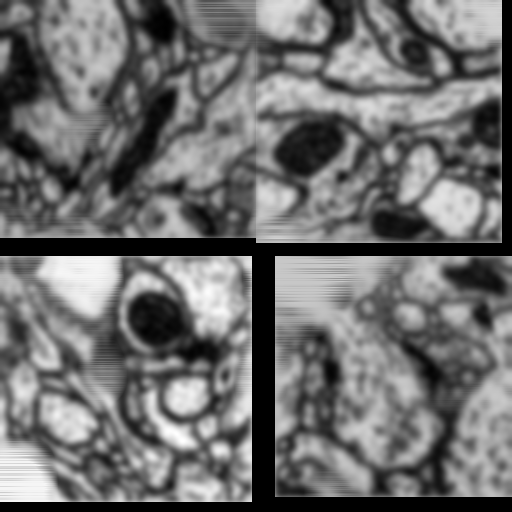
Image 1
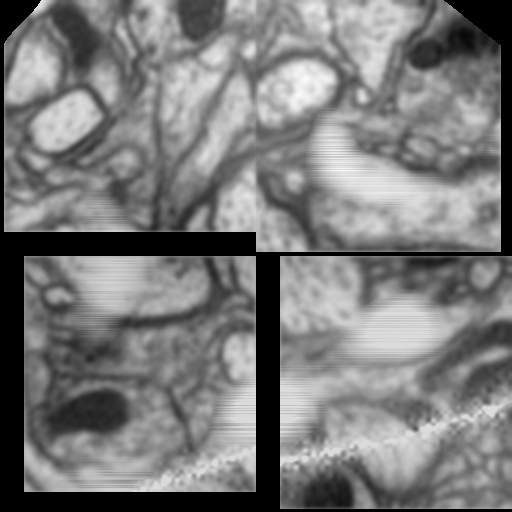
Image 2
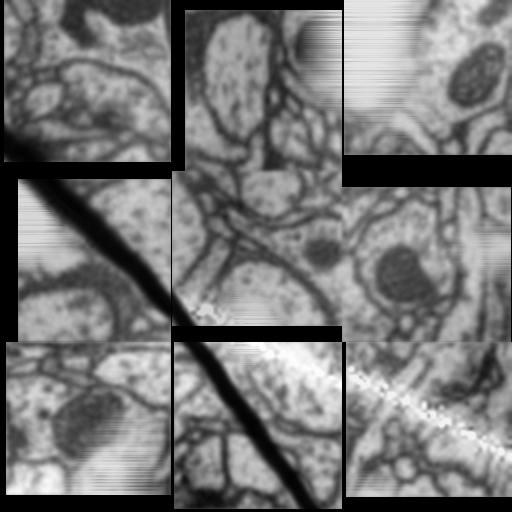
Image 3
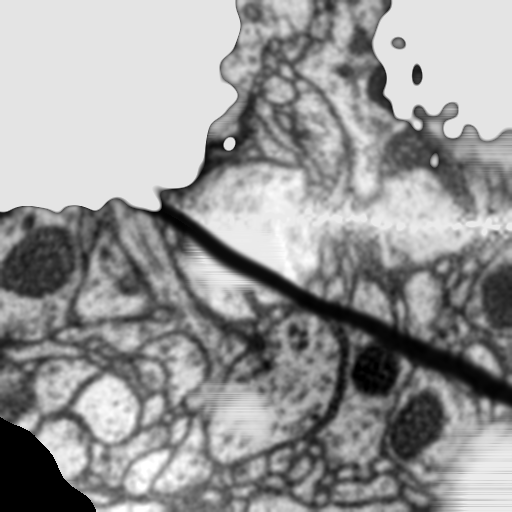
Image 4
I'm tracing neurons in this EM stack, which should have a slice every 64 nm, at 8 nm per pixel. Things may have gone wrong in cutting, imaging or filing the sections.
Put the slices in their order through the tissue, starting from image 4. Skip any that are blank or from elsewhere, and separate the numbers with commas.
4, 3, 2, 1

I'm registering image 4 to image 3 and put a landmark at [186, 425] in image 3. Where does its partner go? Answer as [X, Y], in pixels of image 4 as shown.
[91, 338]

